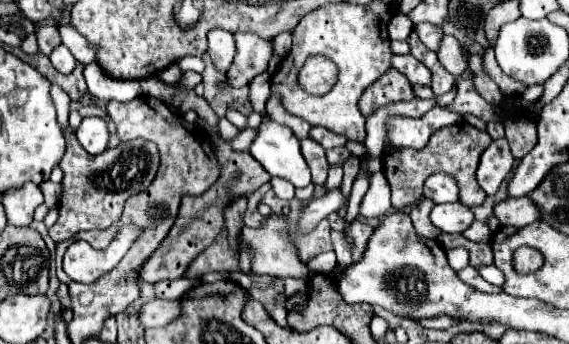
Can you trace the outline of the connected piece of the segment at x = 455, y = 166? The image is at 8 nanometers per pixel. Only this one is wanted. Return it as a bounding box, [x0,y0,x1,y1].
[382,123,492,211]

